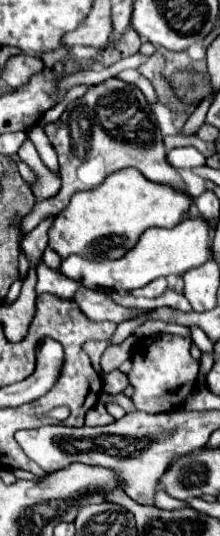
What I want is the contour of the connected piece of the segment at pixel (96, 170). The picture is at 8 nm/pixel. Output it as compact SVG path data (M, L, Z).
M117 77L89 87L89 91L81 99L73 101L55 123L45 125L45 135L49 137L53 149L57 151L63 185L55 197L36 203L23 219L25 235L43 219L55 217L59 211L63 211L73 193L93 189L95 185L103 183L107 175L125 167L135 167L149 181L169 185L189 195L187 185L177 173L177 169L167 163L163 137L145 95L141 93L141 89L127 85Z

